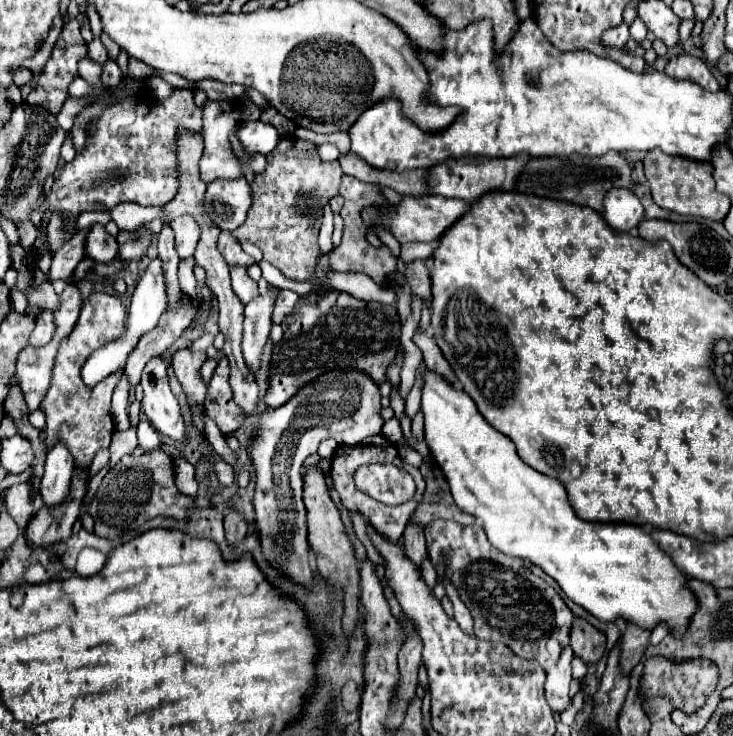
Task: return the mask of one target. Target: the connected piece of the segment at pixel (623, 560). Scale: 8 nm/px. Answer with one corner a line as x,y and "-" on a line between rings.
430,369
422,371
422,379
420,409
424,413
424,441
434,461
440,469
444,469
456,505
480,521
488,541
496,549
542,567
574,603
582,605
600,621
624,617
644,629
652,629
660,621
666,621
670,633
684,633
688,617
696,611
696,599
688,593
688,589
684,589
686,575
676,569
672,559
652,541
644,527
580,519
568,505
564,485
530,465
524,465
524,461
516,455
512,439
504,437
484,421
468,393
456,389
450,381

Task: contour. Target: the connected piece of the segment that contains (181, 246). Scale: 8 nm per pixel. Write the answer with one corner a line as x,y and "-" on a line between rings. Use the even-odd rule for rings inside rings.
178,217
170,223
170,227
176,235
176,251
178,251
180,259
192,257
194,249
196,249
196,243
198,243
198,237
200,237
200,229
198,229
196,221

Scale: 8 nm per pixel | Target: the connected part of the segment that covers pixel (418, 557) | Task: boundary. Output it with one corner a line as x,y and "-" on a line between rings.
412,521
408,523
406,531
404,531
404,553
408,559
412,559
412,563
420,569
422,561
426,559
428,551
426,551
426,541
424,541
424,529
412,525

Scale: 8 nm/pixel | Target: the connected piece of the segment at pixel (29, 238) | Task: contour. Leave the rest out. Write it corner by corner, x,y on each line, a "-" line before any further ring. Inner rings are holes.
21,221
16,224
20,235
20,243
24,247
32,247
36,237
37,229
32,221

